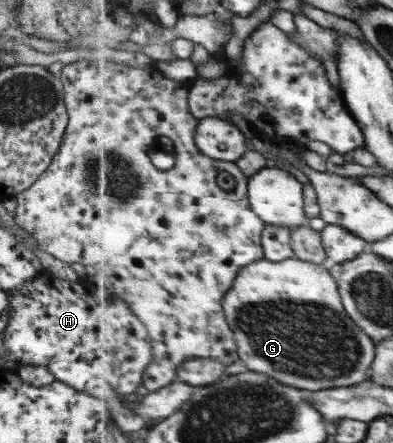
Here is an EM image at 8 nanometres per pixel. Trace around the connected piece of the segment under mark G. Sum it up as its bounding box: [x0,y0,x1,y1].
[223,257,377,390]

